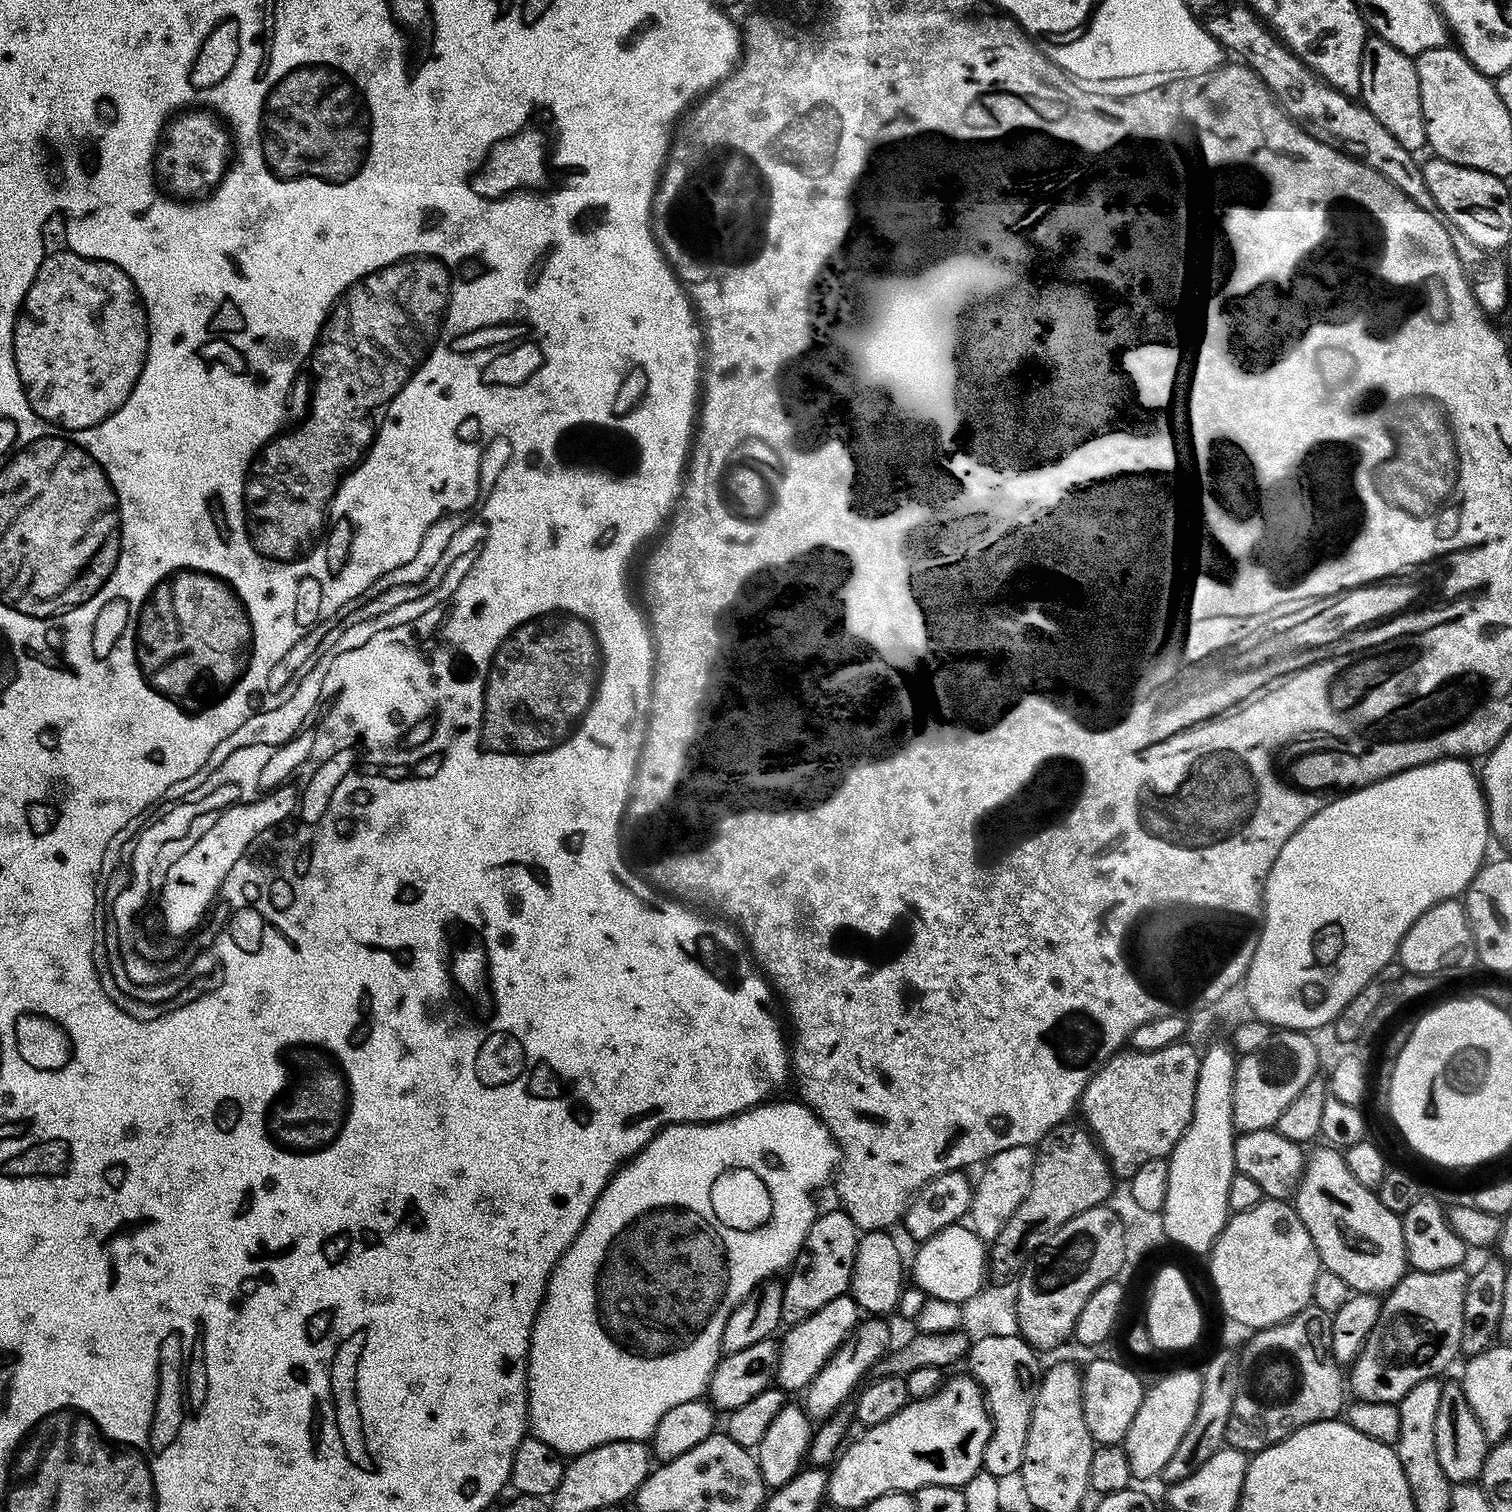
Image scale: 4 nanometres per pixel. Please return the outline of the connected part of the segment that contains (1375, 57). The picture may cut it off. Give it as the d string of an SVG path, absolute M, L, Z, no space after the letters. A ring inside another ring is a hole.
M1375 34L1369 35L1362 50L1359 99L1370 110L1370 114L1374 114L1374 118L1378 118L1378 122L1382 122L1382 126L1386 126L1386 130L1390 130L1390 134L1402 142L1402 146L1416 154L1420 147L1423 149L1427 145L1416 61Z

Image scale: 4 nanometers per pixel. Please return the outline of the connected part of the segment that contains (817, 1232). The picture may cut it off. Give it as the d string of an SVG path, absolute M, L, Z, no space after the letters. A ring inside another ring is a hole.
M821 1211L817 1215L816 1221L810 1226L808 1237L804 1239L804 1265L796 1276L797 1282L800 1283L800 1308L804 1314L815 1312L823 1304L830 1303L835 1296L849 1291L860 1237L861 1233L847 1212Z

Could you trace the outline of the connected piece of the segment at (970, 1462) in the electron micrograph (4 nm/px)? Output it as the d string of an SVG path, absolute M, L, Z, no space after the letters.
M975 1382L969 1384L943 1383L933 1396L923 1400L909 1399L908 1403L881 1424L873 1424L860 1440L856 1440L844 1453L839 1453L840 1461L836 1469L831 1469L826 1493L840 1508L863 1509L871 1500L884 1496L887 1492L906 1492L914 1494L922 1486L931 1484L951 1484L962 1486L970 1482L981 1471L984 1463L984 1451L988 1439L992 1437L992 1418L988 1415L988 1406L983 1388Z

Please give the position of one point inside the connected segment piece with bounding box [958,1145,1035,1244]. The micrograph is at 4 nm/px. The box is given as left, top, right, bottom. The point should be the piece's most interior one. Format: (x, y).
(1005, 1182)

